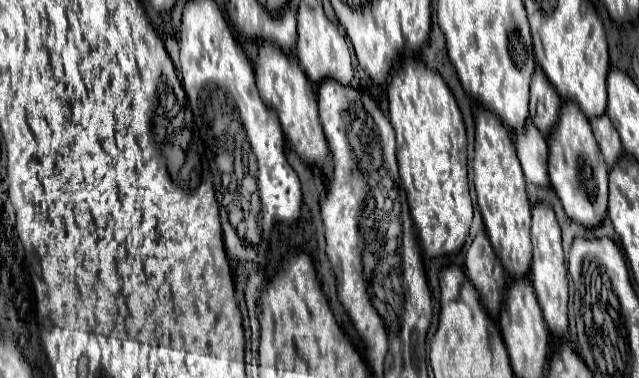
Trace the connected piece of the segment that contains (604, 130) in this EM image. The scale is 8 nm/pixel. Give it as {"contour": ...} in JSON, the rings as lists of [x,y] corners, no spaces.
{"contour":[[[606,114],[600,118],[592,118],[590,124],[592,124],[592,132],[596,136],[596,142],[600,146],[600,152],[604,156],[604,162],[608,168],[612,168],[616,164],[616,158],[620,158],[620,154],[622,154],[620,136],[616,134],[616,128],[612,126],[612,122]]]}

